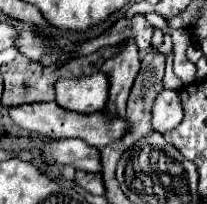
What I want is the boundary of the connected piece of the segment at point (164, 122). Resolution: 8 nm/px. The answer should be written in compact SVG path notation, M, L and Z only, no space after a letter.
M162 90L156 96L152 118L154 118L152 128L160 134L164 134L166 130L172 130L178 124L178 120L182 120L182 106L176 90Z

